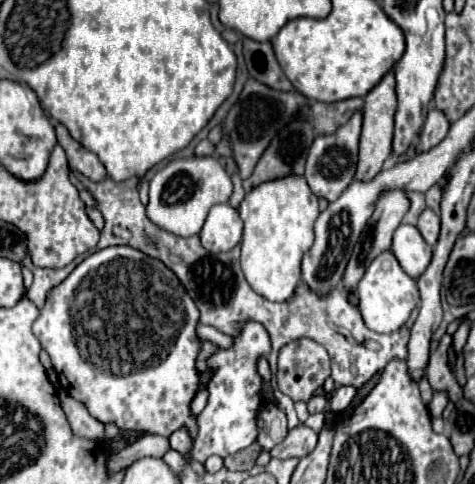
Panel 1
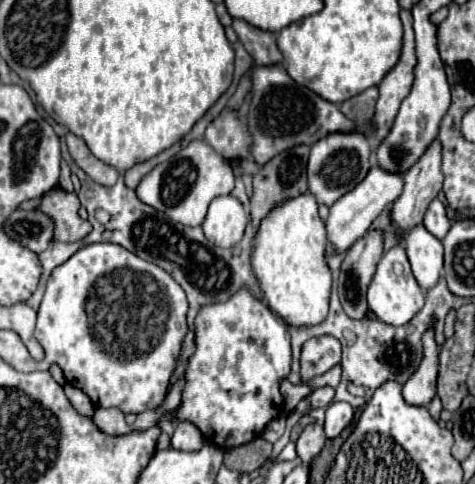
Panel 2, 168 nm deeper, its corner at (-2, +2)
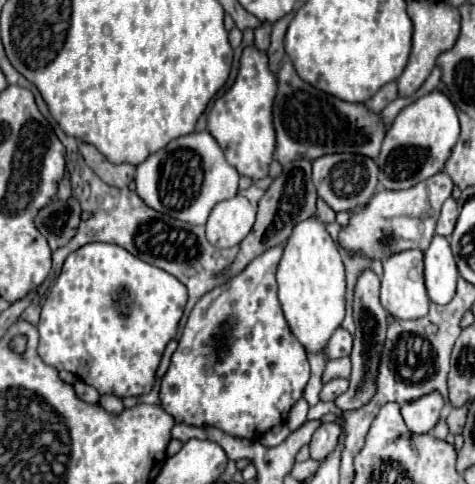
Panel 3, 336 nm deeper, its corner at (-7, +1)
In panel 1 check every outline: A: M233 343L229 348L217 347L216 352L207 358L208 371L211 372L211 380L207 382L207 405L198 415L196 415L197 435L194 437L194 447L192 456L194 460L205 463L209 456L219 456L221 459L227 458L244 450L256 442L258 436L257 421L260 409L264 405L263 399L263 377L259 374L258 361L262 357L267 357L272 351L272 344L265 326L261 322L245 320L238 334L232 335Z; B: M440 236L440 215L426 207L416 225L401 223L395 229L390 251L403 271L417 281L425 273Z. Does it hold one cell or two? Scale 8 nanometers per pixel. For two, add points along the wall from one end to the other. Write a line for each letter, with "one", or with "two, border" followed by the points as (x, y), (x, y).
A: one
B: two, border (416, 225), (415, 227), (420, 235), (433, 247)

